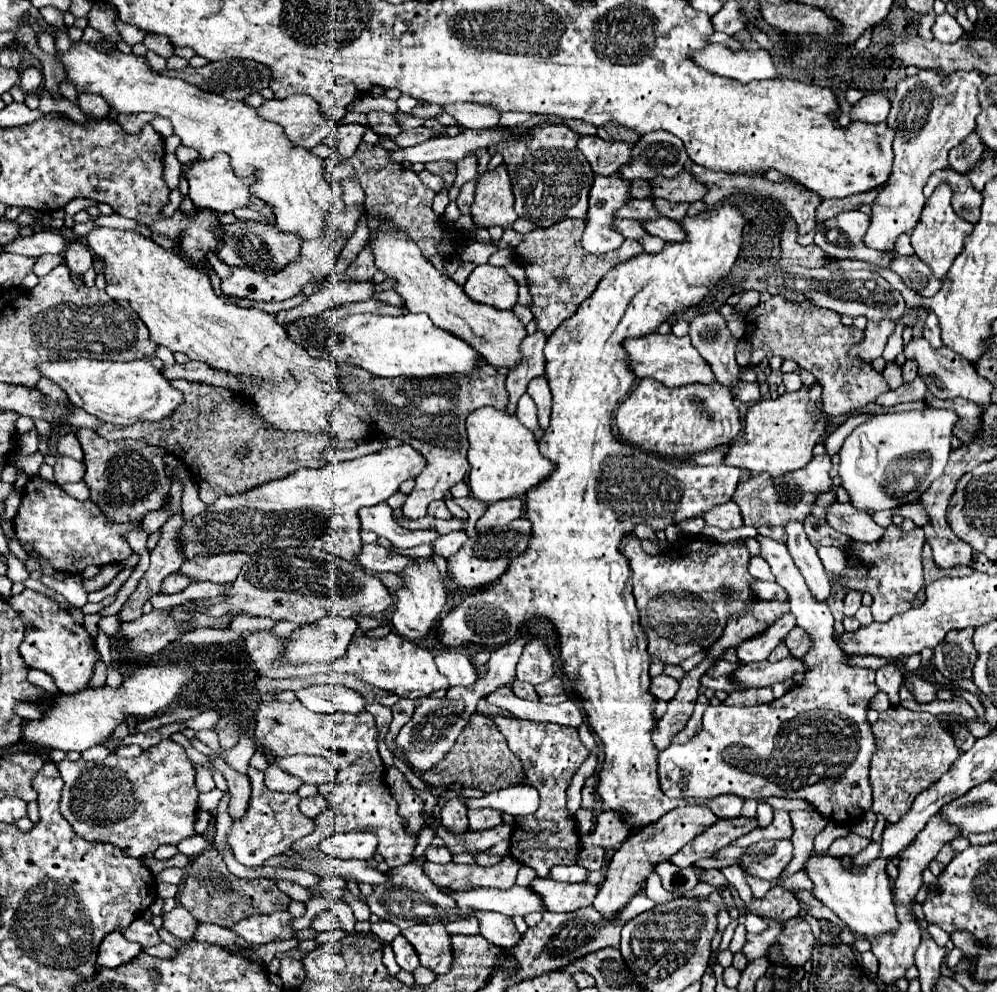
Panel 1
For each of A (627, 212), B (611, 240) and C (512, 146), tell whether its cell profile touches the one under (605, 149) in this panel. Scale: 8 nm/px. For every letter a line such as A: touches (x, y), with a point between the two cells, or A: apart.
A: apart
B: touches (606, 175)
C: touches (584, 156)

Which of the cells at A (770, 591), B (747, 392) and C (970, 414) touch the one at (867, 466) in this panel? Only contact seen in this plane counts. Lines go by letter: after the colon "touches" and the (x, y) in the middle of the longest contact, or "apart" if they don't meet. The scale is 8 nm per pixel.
A: apart
B: apart
C: touches (948, 409)

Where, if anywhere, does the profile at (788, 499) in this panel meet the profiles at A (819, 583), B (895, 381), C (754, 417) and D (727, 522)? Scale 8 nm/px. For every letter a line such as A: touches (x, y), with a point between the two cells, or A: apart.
A: touches (792, 519)
B: apart
C: touches (781, 475)
D: touches (739, 510)

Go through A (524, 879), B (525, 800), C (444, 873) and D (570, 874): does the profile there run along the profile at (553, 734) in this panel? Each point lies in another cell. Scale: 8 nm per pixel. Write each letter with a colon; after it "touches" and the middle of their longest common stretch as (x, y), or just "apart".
A: touches (531, 868)
B: touches (539, 800)
C: touches (515, 858)
D: touches (560, 865)

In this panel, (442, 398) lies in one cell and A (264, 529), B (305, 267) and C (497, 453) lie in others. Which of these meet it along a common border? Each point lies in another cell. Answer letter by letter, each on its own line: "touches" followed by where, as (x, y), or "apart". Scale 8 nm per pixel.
A: touches (420, 455)
B: apart
C: touches (466, 432)

